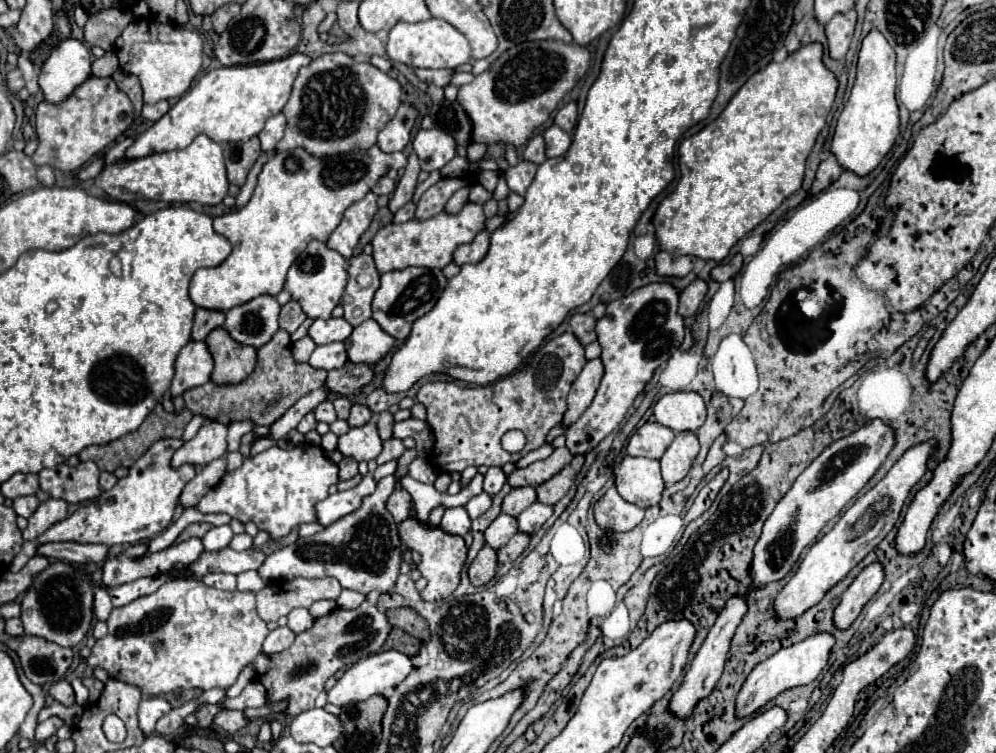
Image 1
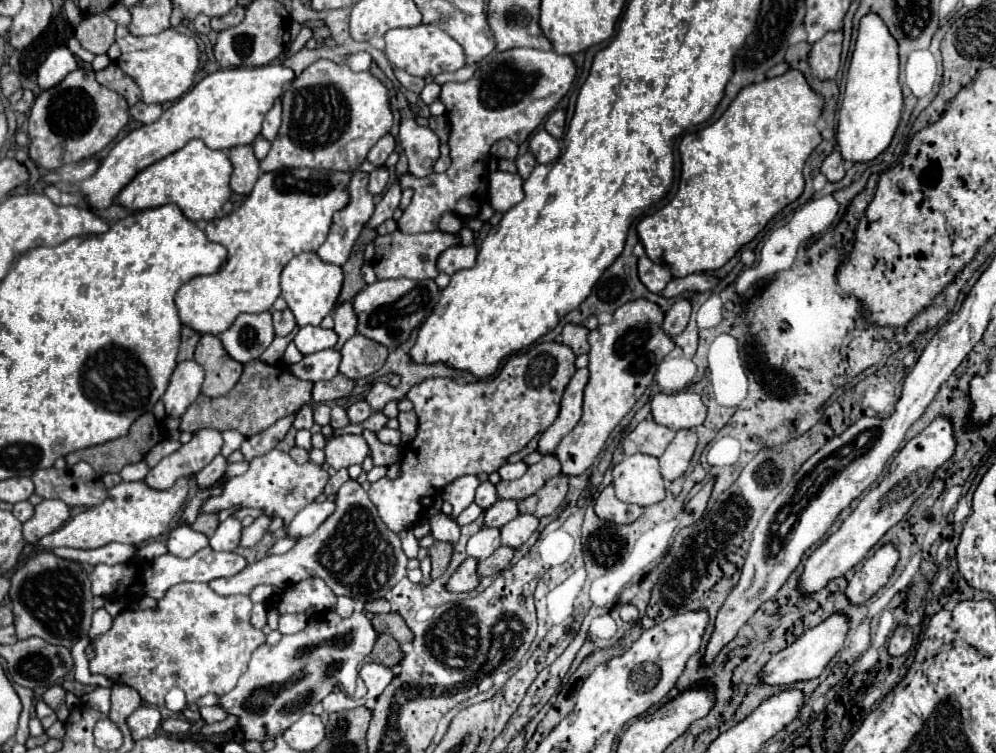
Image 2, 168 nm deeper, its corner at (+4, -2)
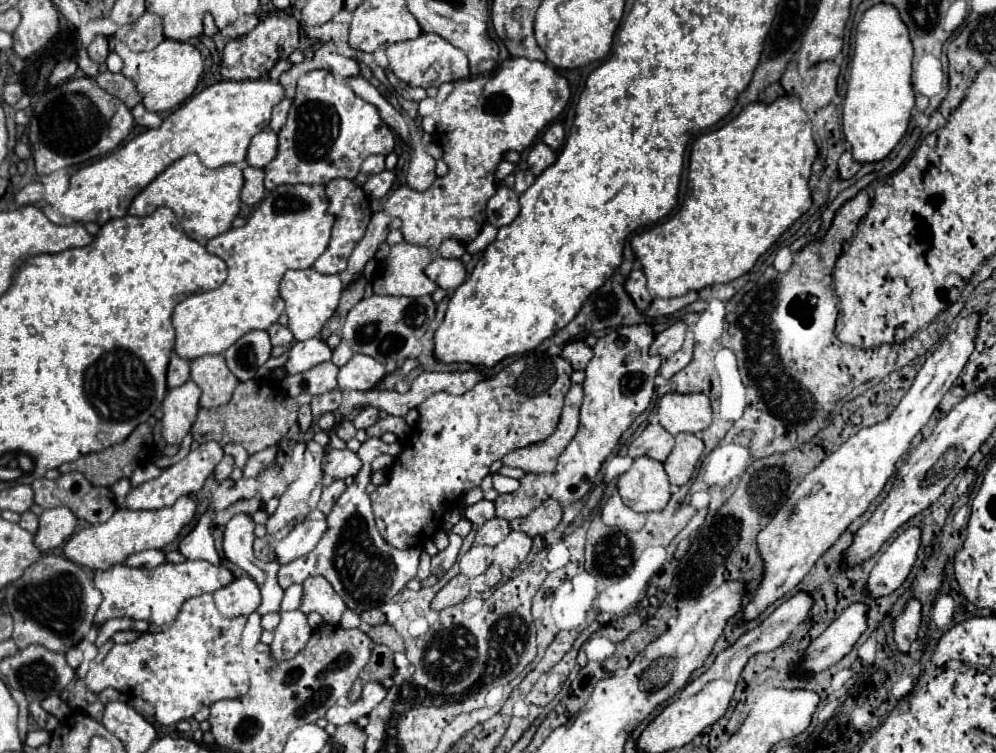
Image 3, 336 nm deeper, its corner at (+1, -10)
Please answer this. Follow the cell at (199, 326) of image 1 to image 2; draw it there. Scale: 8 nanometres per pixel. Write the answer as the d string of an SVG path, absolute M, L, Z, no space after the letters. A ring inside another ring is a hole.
M188 326L182 328L180 332L180 348L178 348L178 358L176 362L184 362L184 360L192 360L194 348L200 340L200 334L194 334L194 330L190 330Z

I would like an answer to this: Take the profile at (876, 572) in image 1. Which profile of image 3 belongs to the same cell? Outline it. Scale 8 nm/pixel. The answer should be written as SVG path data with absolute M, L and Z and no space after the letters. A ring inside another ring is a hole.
M907 528L905 532L901 532L879 556L875 568L871 570L865 582L867 594L871 598L881 598L895 592L909 576L911 566L917 558L917 548L919 548L919 530Z

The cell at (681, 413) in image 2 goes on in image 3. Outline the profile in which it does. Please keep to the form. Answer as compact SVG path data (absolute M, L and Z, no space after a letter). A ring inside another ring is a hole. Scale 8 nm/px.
M665 394L657 404L657 418L659 424L673 436L681 432L697 434L711 424L711 406L705 394Z

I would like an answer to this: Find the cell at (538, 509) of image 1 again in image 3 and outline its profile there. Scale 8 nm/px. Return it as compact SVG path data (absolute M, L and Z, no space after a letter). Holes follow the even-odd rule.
M513 530L503 542L495 546L493 562L503 566L503 570L515 570L531 552L533 538L527 534L521 534L519 530Z

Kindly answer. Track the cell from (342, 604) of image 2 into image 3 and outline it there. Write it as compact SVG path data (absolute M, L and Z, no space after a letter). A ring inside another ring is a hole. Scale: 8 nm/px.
M345 610L345 614L343 614L339 624L343 628L357 628L357 626L361 626L361 616L355 610Z

